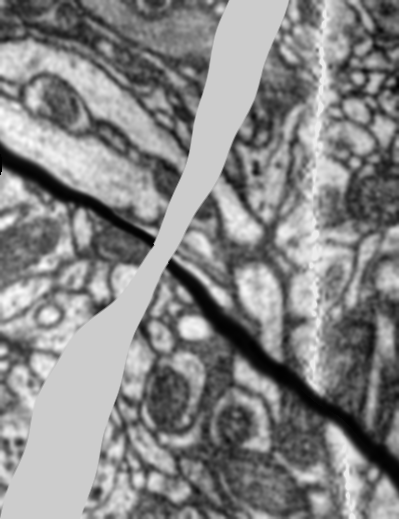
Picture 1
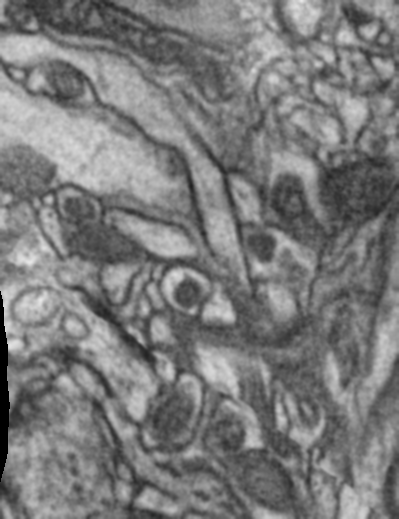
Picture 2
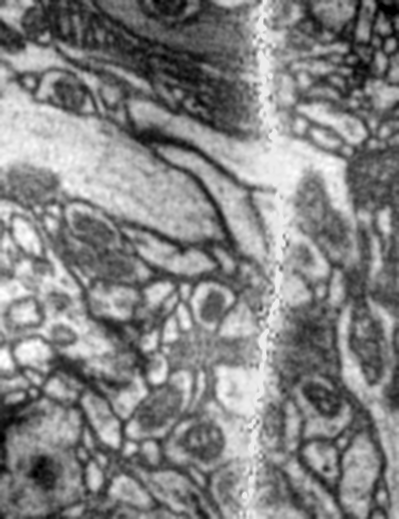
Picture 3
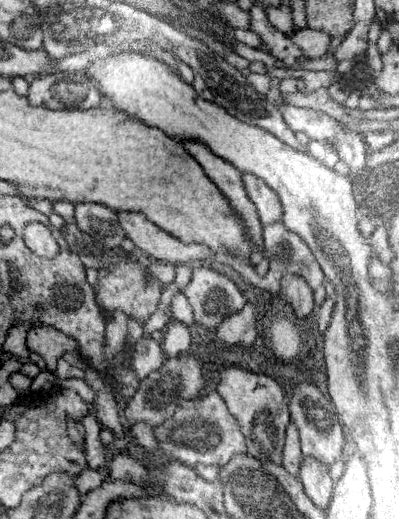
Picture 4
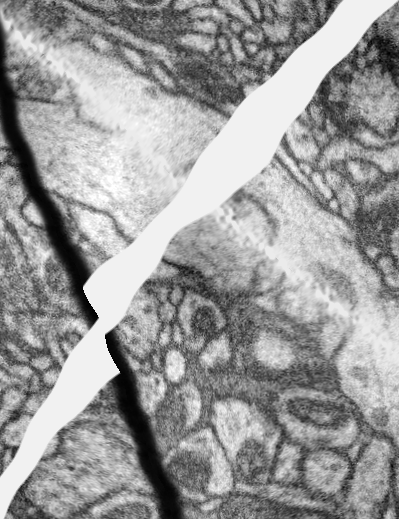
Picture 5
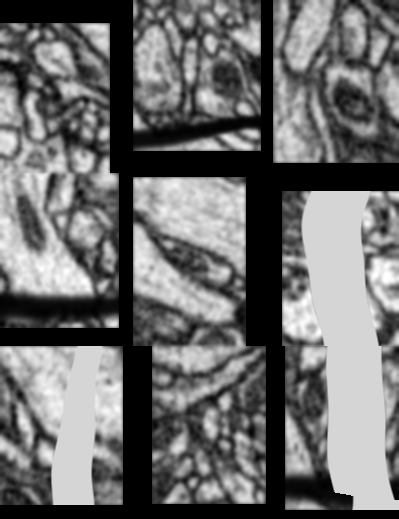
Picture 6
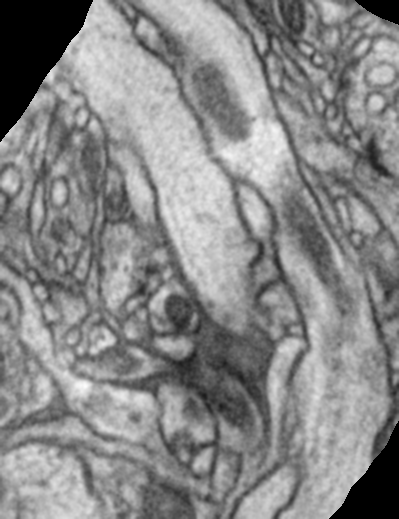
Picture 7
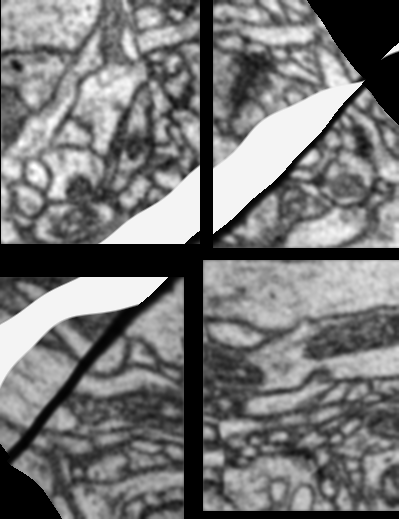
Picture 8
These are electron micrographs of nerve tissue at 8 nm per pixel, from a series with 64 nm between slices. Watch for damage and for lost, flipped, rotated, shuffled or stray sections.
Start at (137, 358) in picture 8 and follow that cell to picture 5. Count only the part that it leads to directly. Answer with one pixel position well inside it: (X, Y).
(267, 276)

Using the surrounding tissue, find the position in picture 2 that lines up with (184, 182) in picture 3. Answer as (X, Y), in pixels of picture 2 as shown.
(168, 163)

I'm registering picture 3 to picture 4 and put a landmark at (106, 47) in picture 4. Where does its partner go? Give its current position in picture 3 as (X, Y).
(99, 58)

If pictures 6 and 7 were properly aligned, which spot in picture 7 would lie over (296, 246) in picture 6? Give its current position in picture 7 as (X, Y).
(165, 477)

